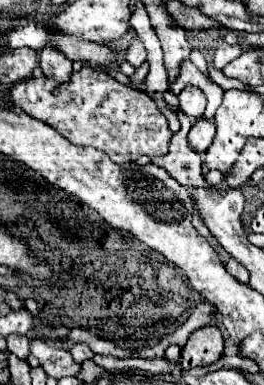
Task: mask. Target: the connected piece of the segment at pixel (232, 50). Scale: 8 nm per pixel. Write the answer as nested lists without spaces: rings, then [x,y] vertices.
[[[223,38],[217,42],[215,52],[213,52],[213,64],[215,68],[225,68],[225,64],[229,64],[231,60],[235,60],[239,54],[243,52],[243,48],[239,44],[227,44]]]

